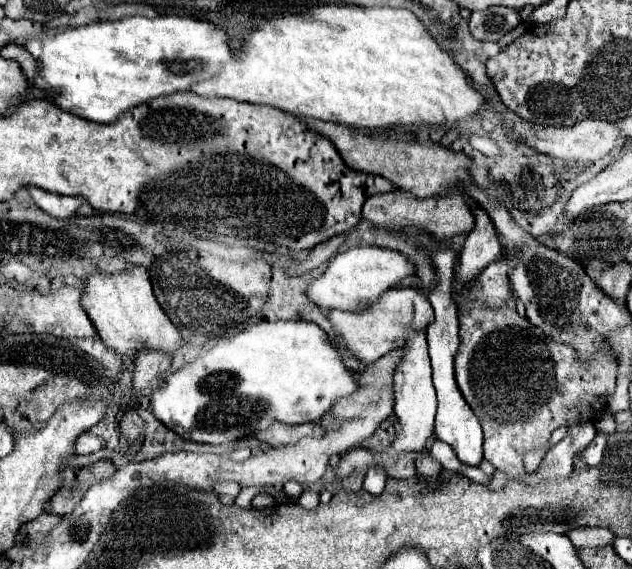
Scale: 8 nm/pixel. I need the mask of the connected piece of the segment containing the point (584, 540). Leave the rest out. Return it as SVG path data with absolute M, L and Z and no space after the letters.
M575 528L567 534L575 548L593 548L607 546L613 542L615 534L609 528Z

